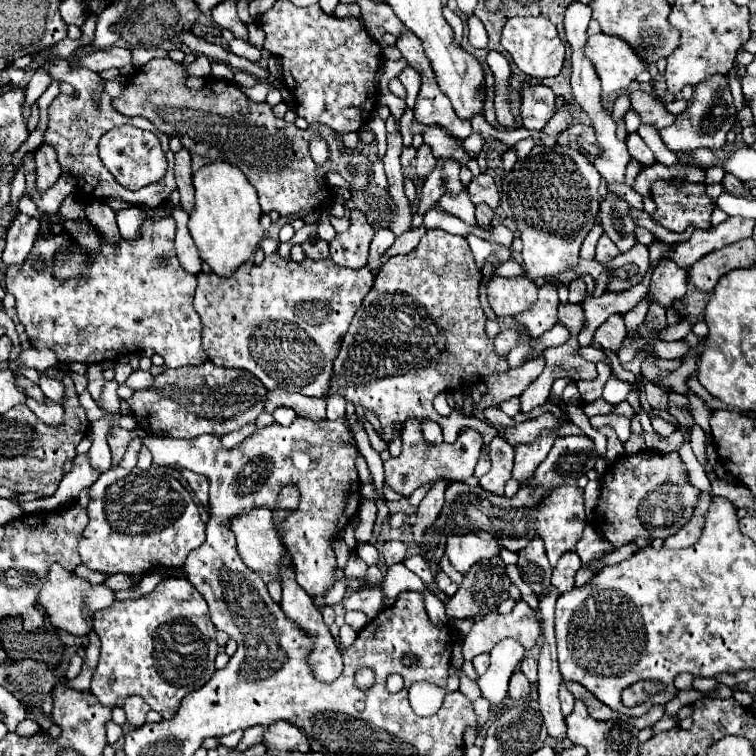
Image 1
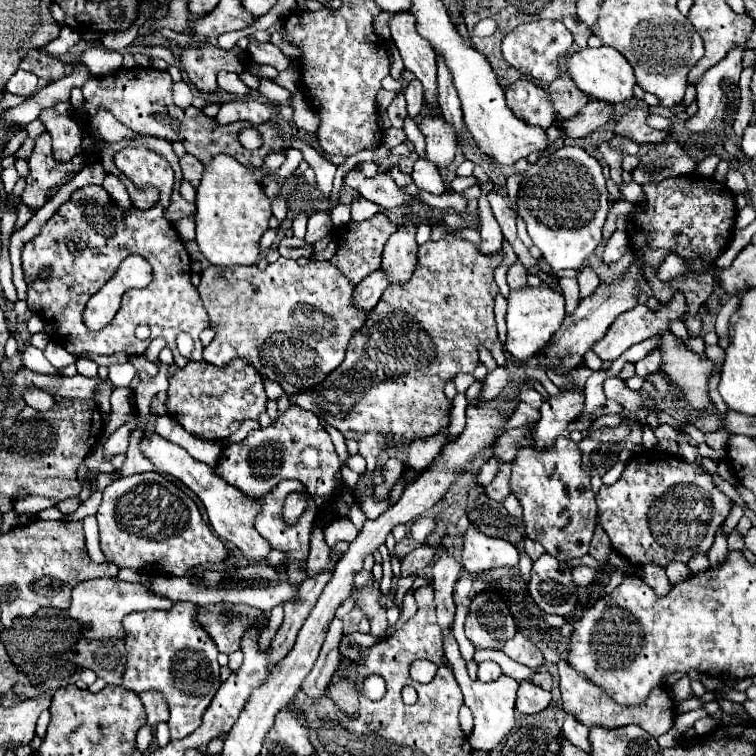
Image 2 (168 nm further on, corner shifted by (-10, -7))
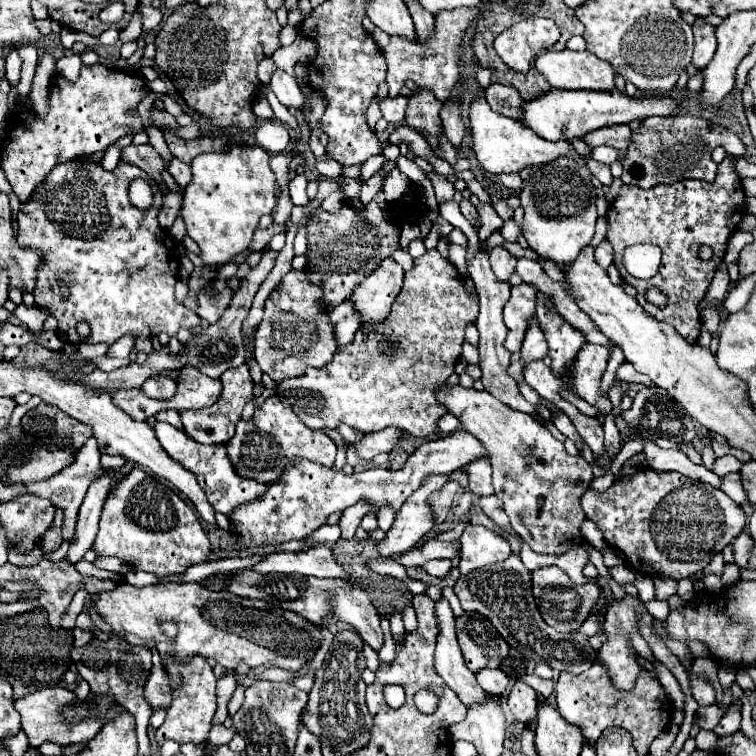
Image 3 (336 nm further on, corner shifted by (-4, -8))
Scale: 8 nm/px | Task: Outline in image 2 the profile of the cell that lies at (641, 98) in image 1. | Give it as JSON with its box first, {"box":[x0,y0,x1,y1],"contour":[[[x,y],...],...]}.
{"box":[615,106,669,144],"contour":[[[635,106],[635,108],[629,108],[621,118],[619,122],[615,124],[615,134],[621,134],[621,136],[627,136],[639,144],[649,144],[649,142],[663,142],[669,132],[667,130],[655,130],[647,124],[647,118],[649,118],[649,110],[643,108],[643,106]]]}

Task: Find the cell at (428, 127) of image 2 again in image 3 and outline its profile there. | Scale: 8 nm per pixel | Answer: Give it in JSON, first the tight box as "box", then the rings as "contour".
{"box":[405,87,441,137],"contour":[[[417,87],[413,91],[413,95],[409,97],[409,105],[407,105],[407,115],[405,121],[409,123],[409,127],[417,129],[417,131],[425,131],[429,135],[439,137],[441,133],[441,119],[439,119],[439,111],[441,111],[441,101],[435,99],[435,95],[429,89],[421,89]]]}

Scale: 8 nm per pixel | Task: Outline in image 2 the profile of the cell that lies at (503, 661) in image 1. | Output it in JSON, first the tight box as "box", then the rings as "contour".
{"box":[443,628,519,750],"contour":[[[451,628],[443,630],[443,648],[445,648],[445,656],[447,656],[447,660],[449,660],[451,668],[453,668],[455,680],[457,680],[463,696],[465,696],[465,704],[471,708],[471,712],[475,716],[475,728],[473,728],[473,732],[469,736],[471,748],[481,750],[481,748],[499,746],[499,742],[515,726],[515,694],[517,694],[517,688],[519,688],[519,682],[515,678],[509,678],[507,674],[501,674],[499,680],[493,680],[493,682],[486,684],[479,680],[471,680],[469,674],[467,674],[465,660],[461,658],[457,640],[451,634]]]}

